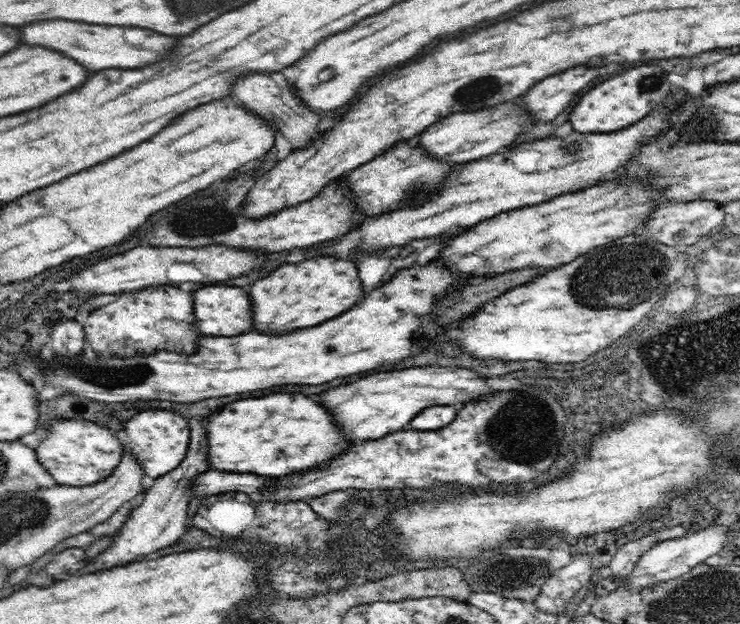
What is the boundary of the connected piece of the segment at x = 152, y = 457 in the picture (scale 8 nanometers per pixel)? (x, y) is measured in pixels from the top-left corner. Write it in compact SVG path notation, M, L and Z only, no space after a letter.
M168 410L140 412L136 418L130 418L126 422L126 434L128 434L126 436L128 448L132 450L134 456L140 454L140 466L148 476L154 476L154 478L178 468L178 464L186 456L188 442L190 442L190 428L186 420Z

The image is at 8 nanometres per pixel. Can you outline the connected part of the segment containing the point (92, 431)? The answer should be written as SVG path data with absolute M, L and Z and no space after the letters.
M54 420L50 434L36 448L40 464L56 478L58 485L87 487L112 476L122 458L120 440L108 430L88 420Z

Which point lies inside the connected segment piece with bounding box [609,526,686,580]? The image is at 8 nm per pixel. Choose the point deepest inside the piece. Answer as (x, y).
(627, 556)

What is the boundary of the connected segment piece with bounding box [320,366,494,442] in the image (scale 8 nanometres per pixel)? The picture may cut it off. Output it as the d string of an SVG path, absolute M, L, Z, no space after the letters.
M424 366L424 368L406 368L372 374L352 384L344 384L338 388L330 388L320 396L320 404L328 408L336 420L336 426L346 434L348 440L376 440L386 434L402 430L418 412L430 406L446 406L446 404L464 404L462 392L468 402L478 400L480 396L492 394L494 390L484 384L474 370L468 368L440 368L440 366Z

